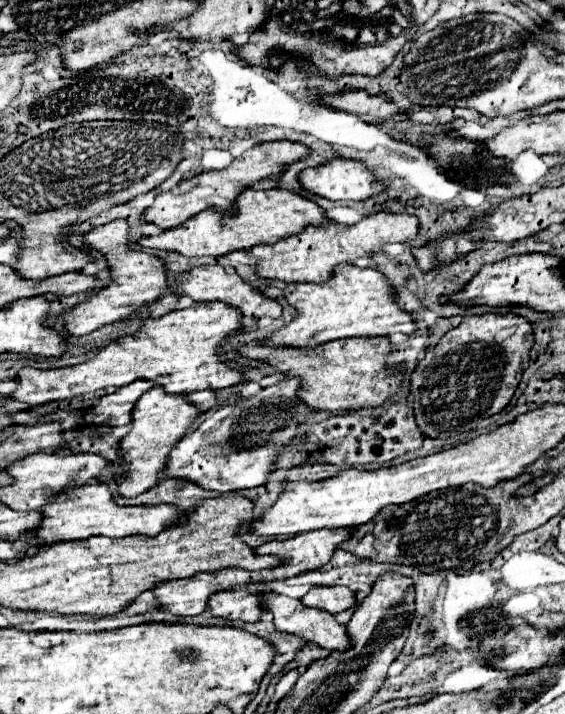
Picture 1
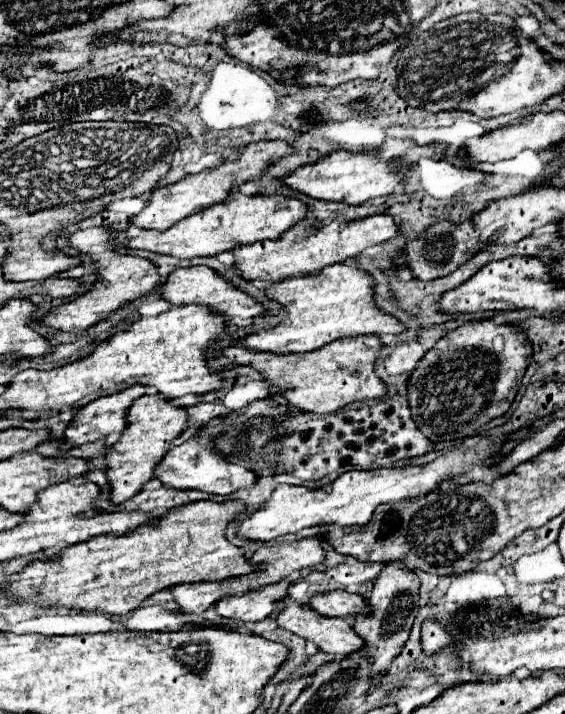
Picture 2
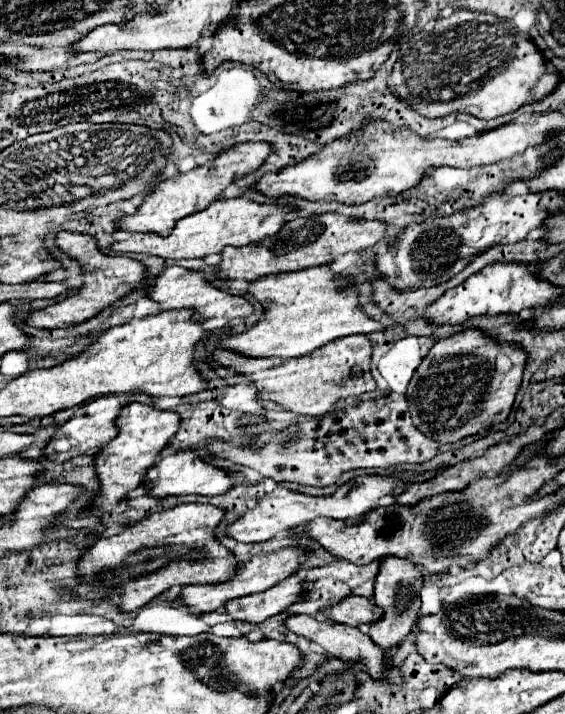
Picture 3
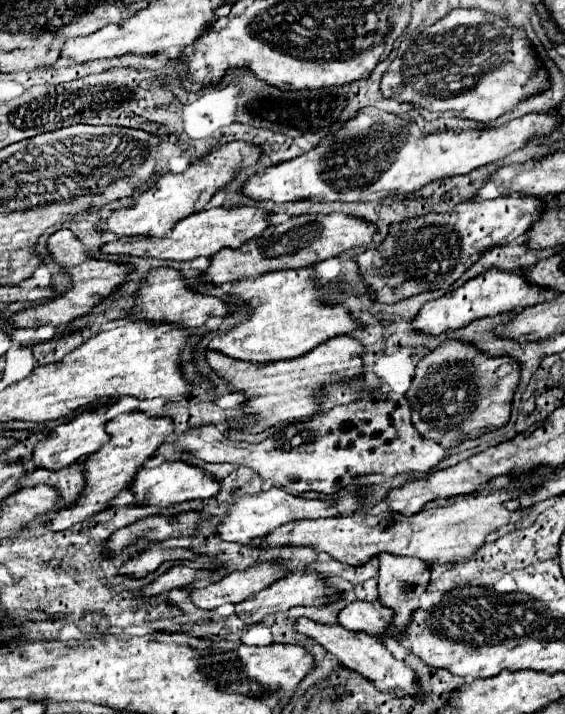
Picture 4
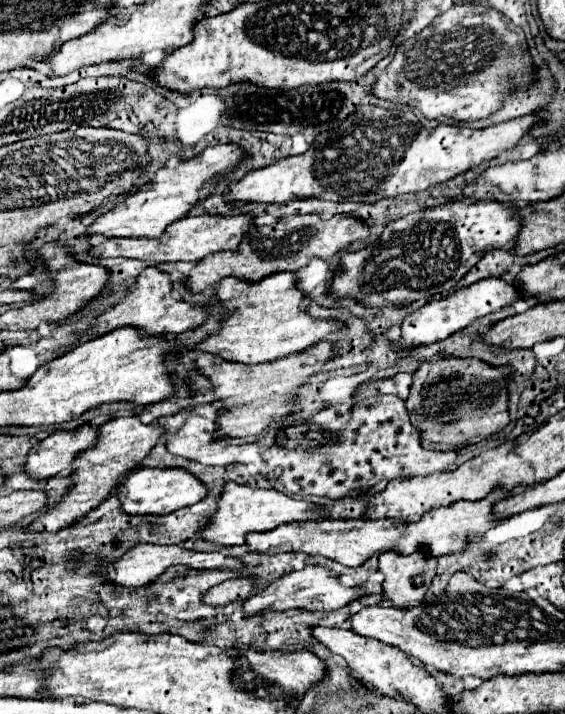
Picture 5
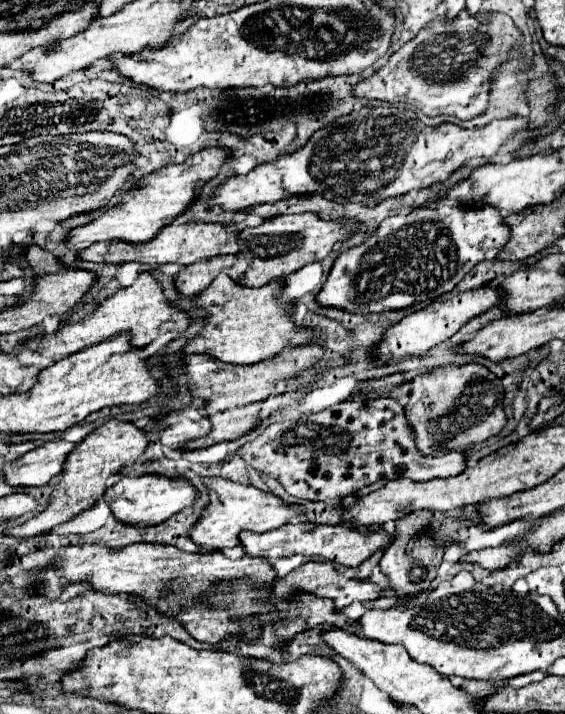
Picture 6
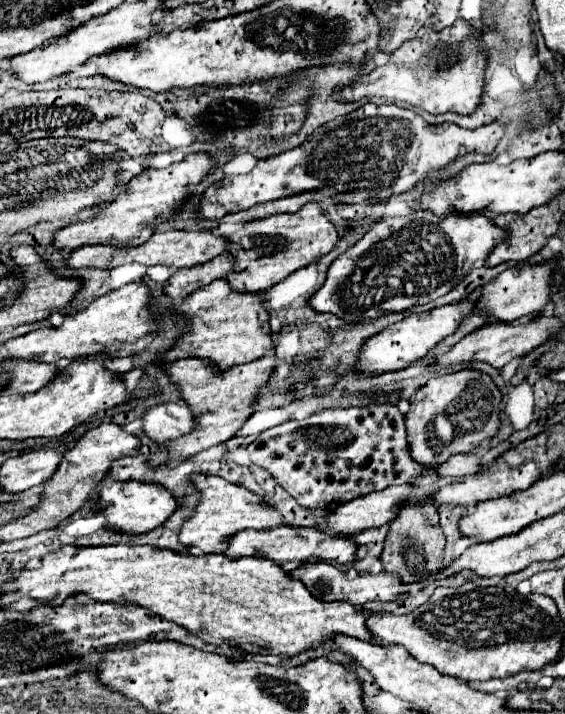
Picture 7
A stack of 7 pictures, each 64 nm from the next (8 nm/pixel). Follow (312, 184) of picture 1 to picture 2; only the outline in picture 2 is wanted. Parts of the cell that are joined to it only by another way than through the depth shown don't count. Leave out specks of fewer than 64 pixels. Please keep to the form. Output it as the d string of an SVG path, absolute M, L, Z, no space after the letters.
M388 138L376 152L368 152L368 154L352 154L352 152L344 152L344 150L332 152L330 156L314 162L312 166L306 164L306 166L298 168L290 176L286 176L284 182L302 194L308 194L310 198L344 202L344 204L362 204L370 198L378 198L378 196L394 192L396 184L402 182L402 178L398 176L398 166L392 164L394 158L400 158L406 162L416 162L422 156L442 160L444 158L444 146L438 148L438 152L436 152L434 144L432 146L418 146L412 140Z

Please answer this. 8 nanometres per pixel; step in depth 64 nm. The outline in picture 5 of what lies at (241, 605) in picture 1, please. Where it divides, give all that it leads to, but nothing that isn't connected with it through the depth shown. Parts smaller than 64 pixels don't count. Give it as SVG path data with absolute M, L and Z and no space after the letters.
M306 566L300 572L290 572L282 578L278 578L276 582L272 582L268 588L264 588L262 592L250 596L244 604L242 610L246 616L264 612L264 610L290 610L290 608L300 608L300 610L318 610L318 612L330 612L330 610L338 610L344 604L360 598L364 592L358 590L358 586L342 586L336 576L332 576L326 568L322 566Z

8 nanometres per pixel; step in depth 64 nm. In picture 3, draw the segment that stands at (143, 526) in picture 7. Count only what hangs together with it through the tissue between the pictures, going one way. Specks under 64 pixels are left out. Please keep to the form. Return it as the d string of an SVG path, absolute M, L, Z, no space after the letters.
M178 450L174 454L166 454L158 464L154 464L148 470L148 484L152 488L152 496L168 496L168 494L204 494L204 496L218 496L226 494L234 482L242 480L242 472L230 472L216 468L212 464L206 464L194 450Z

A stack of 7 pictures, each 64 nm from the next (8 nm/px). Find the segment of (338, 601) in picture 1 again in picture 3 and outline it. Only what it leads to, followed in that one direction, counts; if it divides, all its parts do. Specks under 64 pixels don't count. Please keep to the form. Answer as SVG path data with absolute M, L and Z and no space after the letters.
M350 594L350 596L342 598L340 602L334 602L326 608L322 608L322 614L328 620L336 620L336 622L350 624L350 626L370 624L382 616L380 608L372 600L368 600L364 596L356 596L356 594Z

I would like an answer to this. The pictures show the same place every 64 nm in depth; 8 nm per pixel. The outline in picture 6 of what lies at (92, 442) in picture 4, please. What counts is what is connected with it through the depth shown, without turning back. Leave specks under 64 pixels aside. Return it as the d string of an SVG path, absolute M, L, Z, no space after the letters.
M54 438L30 452L20 460L6 464L4 474L10 486L42 486L52 480L52 476L64 470L66 458L76 444L64 438Z

